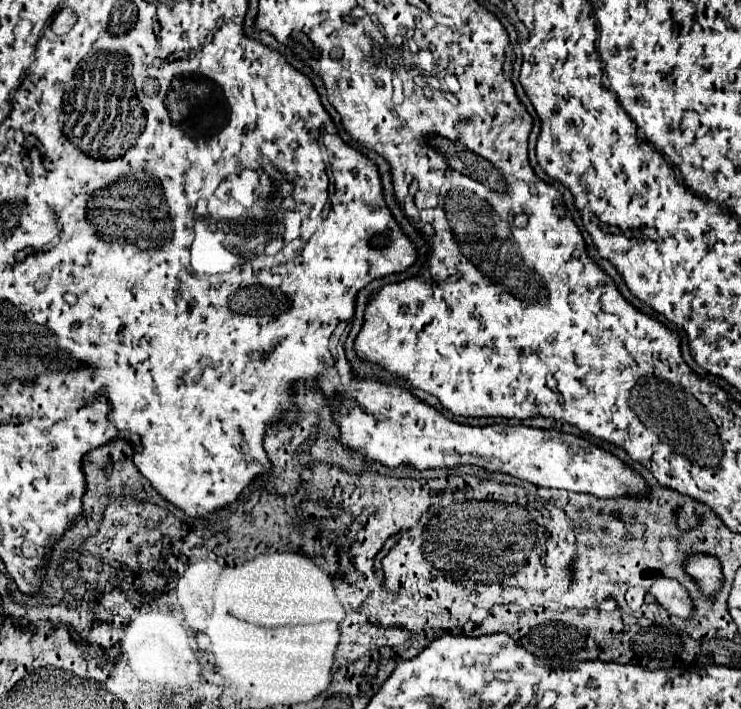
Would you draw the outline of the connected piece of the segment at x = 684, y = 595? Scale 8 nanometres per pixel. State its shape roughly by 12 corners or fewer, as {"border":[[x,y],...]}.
{"border":[[676,580],[650,592],[674,616],[692,616],[690,596]]}

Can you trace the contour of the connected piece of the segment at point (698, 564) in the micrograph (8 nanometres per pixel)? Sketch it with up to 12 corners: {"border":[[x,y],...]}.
{"border":[[706,554],[684,568],[706,598],[722,588],[722,564]]}

